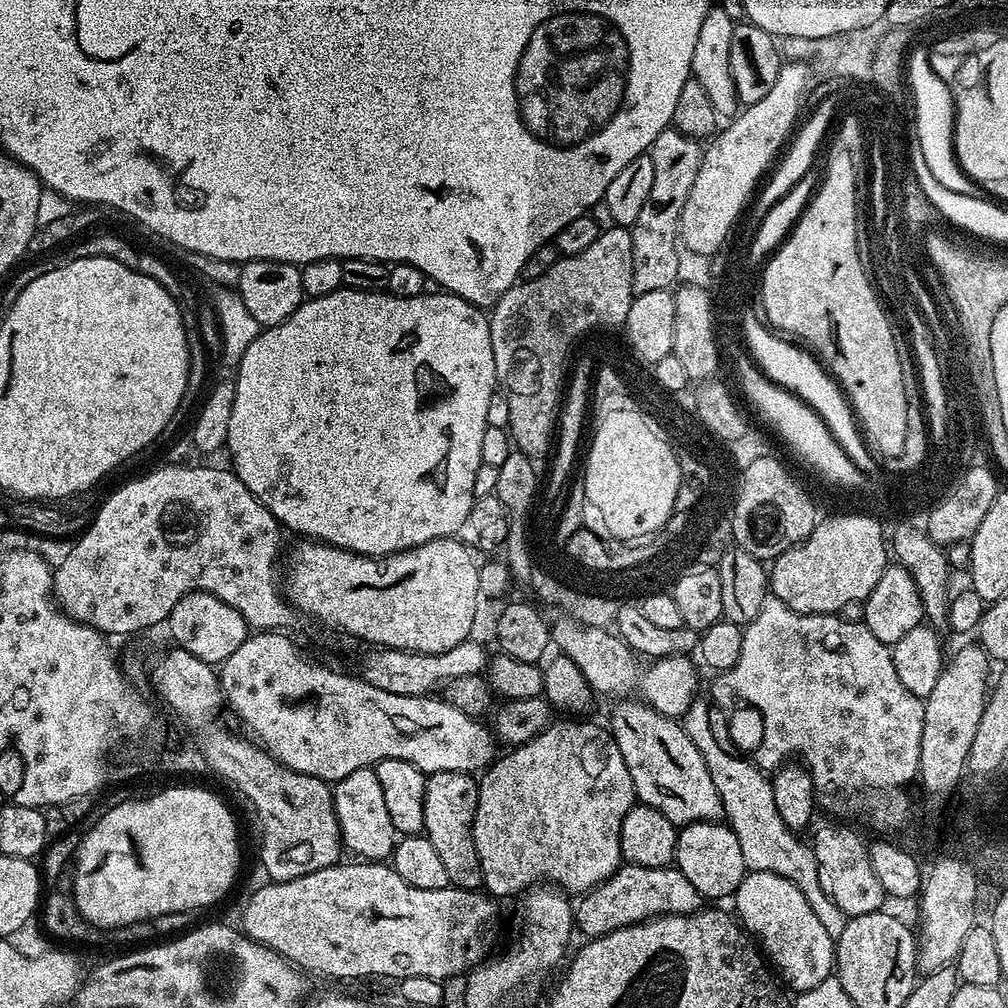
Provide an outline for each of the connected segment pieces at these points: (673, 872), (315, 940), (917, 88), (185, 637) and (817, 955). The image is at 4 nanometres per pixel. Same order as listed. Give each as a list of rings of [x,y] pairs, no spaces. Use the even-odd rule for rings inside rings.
[[[624,862],[610,878],[588,889],[575,901],[574,928],[584,938],[595,938],[625,928],[628,924],[641,924],[643,920],[654,920],[658,916],[685,916],[700,911],[701,907],[702,897],[694,886],[690,886],[686,874],[682,874],[679,868]]]
[[[337,862],[326,866],[322,870],[314,870],[314,874],[302,874],[302,878],[290,878],[289,880],[277,880],[264,882],[264,885],[253,894],[244,908],[244,935],[259,944],[265,944],[270,950],[274,950],[284,957],[289,964],[295,964],[301,972],[316,976],[333,976],[336,980],[360,980],[363,976],[396,976],[397,981],[408,976],[436,979],[448,982],[451,976],[463,977],[465,973],[476,967],[481,960],[489,955],[488,947],[496,936],[496,904],[497,901],[491,895],[480,890],[467,888],[446,887],[442,890],[418,890],[418,886],[410,886],[403,878],[392,869],[388,862],[352,862],[356,864],[344,864]]]
[[[923,51],[916,52],[912,61],[906,64],[906,80],[910,85],[910,100],[914,106],[914,142],[921,147],[922,155],[930,166],[934,178],[946,186],[949,191],[956,191],[960,195],[969,195],[973,201],[983,201],[986,192],[975,181],[964,173],[960,162],[956,158],[954,147],[954,133],[956,131],[956,110],[952,102],[952,95],[947,86],[934,74],[927,55]]]
[[[191,592],[181,598],[178,606],[174,606],[168,615],[166,628],[172,631],[172,636],[176,639],[173,640],[175,647],[186,650],[194,654],[194,658],[202,658],[202,662],[213,666],[219,666],[226,658],[230,658],[230,654],[234,654],[234,650],[238,650],[238,646],[242,646],[250,634],[242,614],[209,592]]]
[[[769,871],[745,873],[733,893],[732,902],[744,930],[757,942],[777,975],[784,978],[783,983],[788,984],[795,993],[814,989],[833,973],[834,938],[823,929],[822,922],[815,917],[802,892],[789,879]]]

